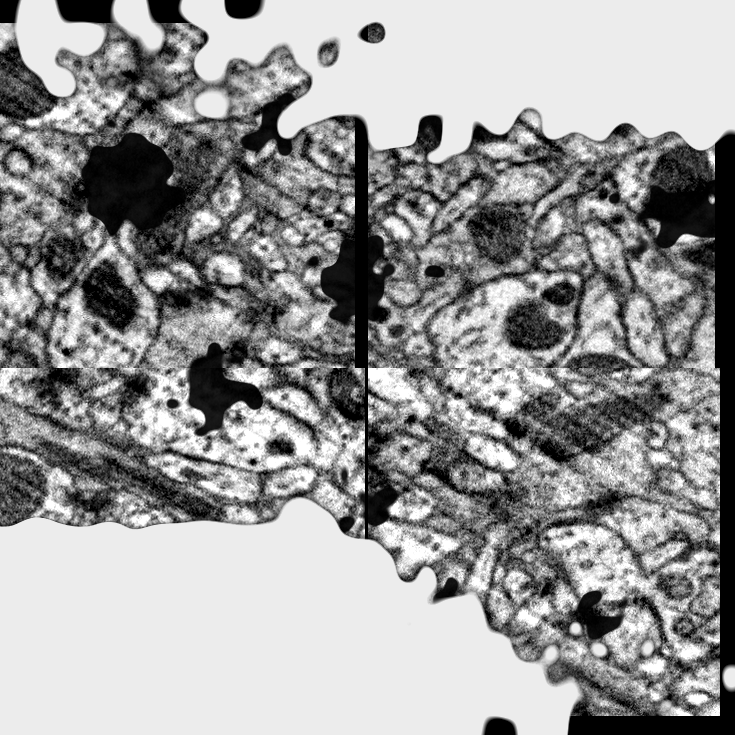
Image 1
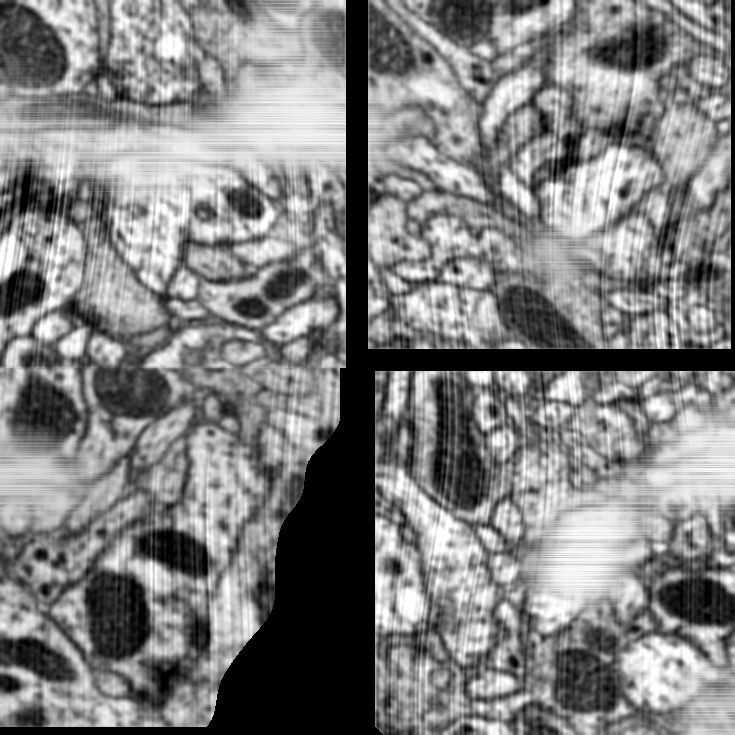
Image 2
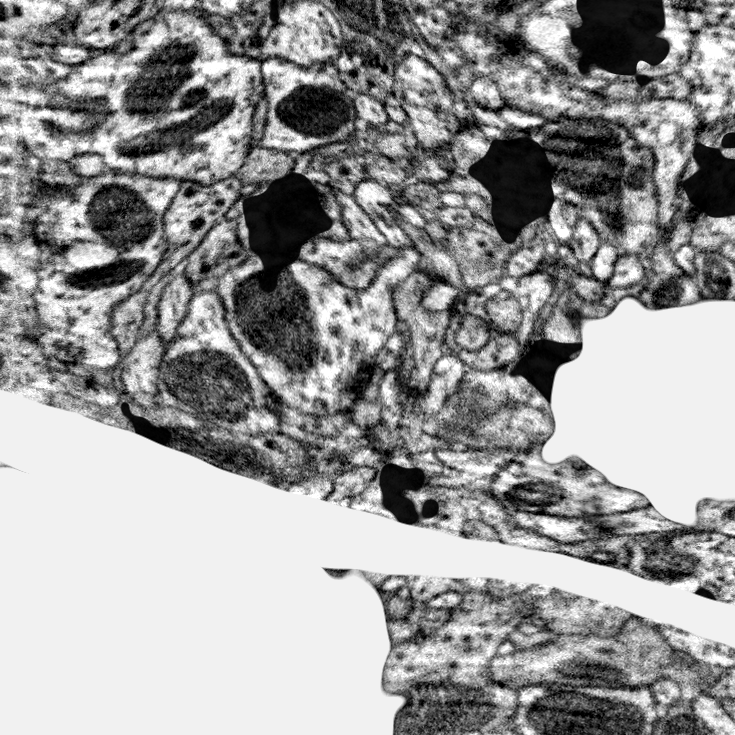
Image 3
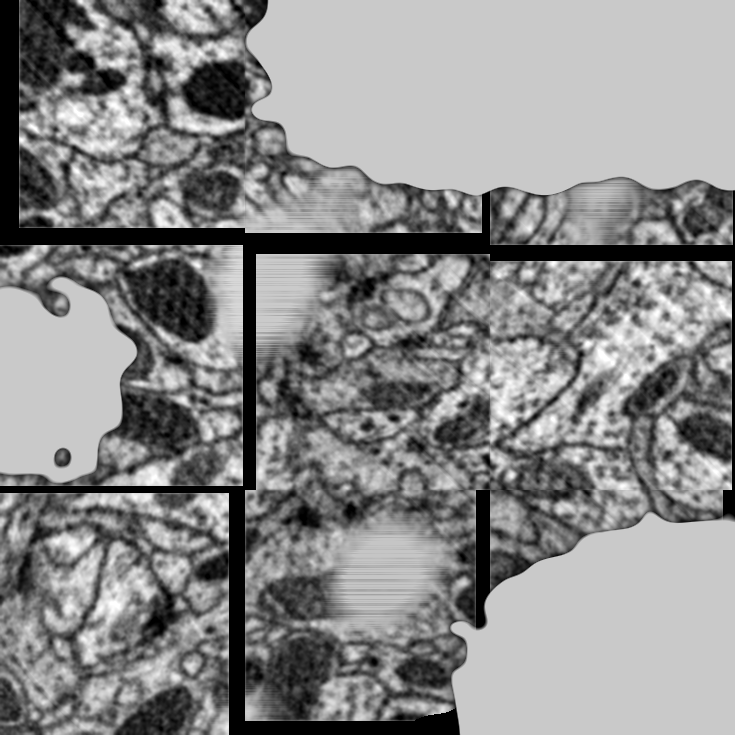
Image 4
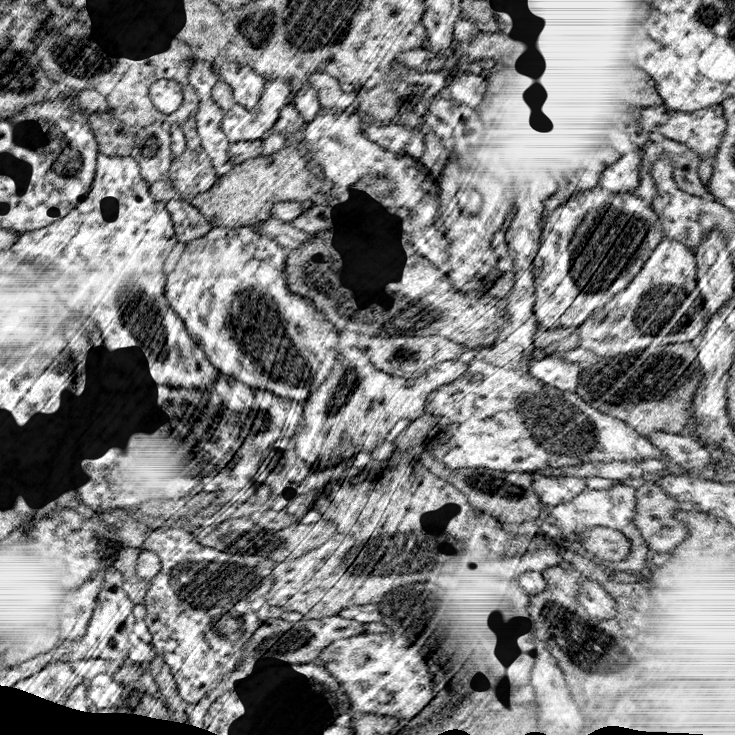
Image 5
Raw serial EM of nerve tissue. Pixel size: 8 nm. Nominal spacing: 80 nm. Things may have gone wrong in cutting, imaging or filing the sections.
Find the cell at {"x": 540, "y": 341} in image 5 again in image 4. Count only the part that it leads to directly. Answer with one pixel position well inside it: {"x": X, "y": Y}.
{"x": 213, "y": 381}

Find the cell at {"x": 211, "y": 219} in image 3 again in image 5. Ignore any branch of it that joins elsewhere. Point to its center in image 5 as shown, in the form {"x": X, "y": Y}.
{"x": 701, "y": 130}

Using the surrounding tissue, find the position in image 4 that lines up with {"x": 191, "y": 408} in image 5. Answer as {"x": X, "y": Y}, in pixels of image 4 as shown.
{"x": 547, "y": 458}

